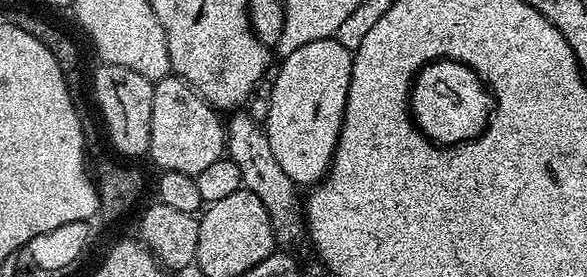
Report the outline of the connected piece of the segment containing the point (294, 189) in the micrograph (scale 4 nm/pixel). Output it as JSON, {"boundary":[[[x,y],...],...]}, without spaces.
{"boundary":[[[236,111],[231,114],[232,118],[226,121],[226,153],[231,157],[234,163],[238,163],[238,171],[242,171],[242,179],[244,180],[243,188],[248,189],[254,195],[258,195],[258,199],[262,199],[262,207],[266,207],[266,211],[270,215],[270,223],[272,230],[276,236],[277,246],[292,247],[288,245],[305,244],[306,226],[302,216],[302,197],[299,197],[298,187],[290,179],[290,175],[286,175],[286,171],[282,171],[278,159],[274,159],[274,151],[270,151],[270,139],[266,132],[265,126],[261,122],[252,118],[251,112]]]}

